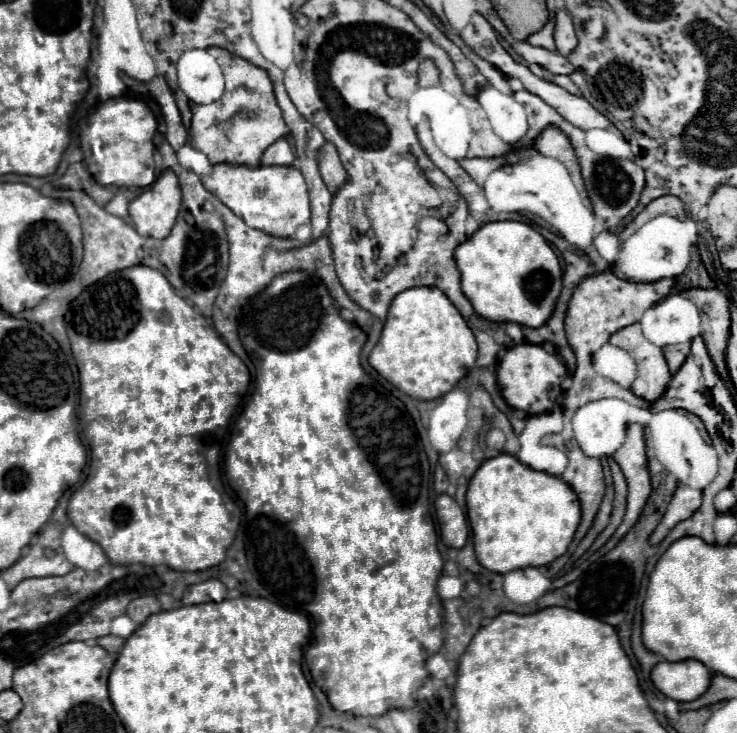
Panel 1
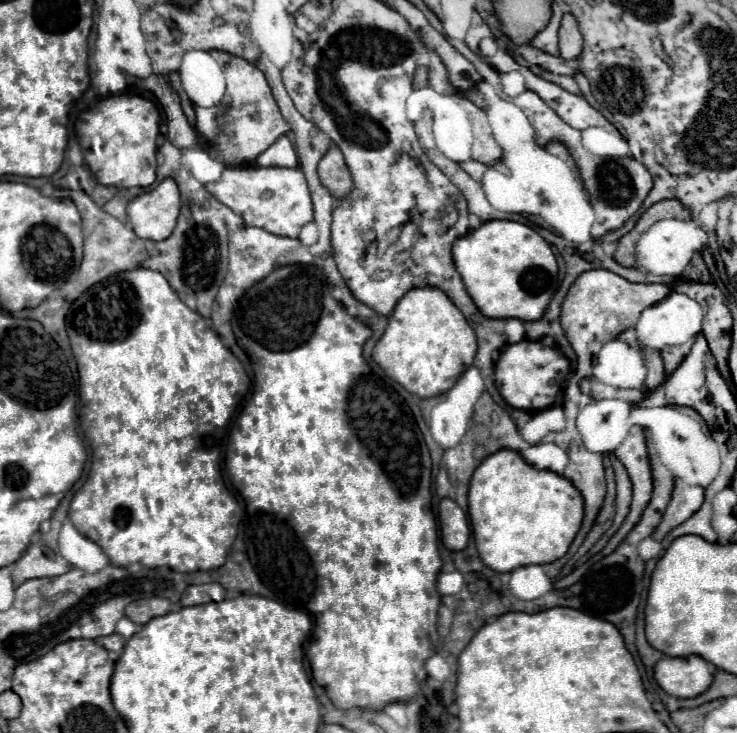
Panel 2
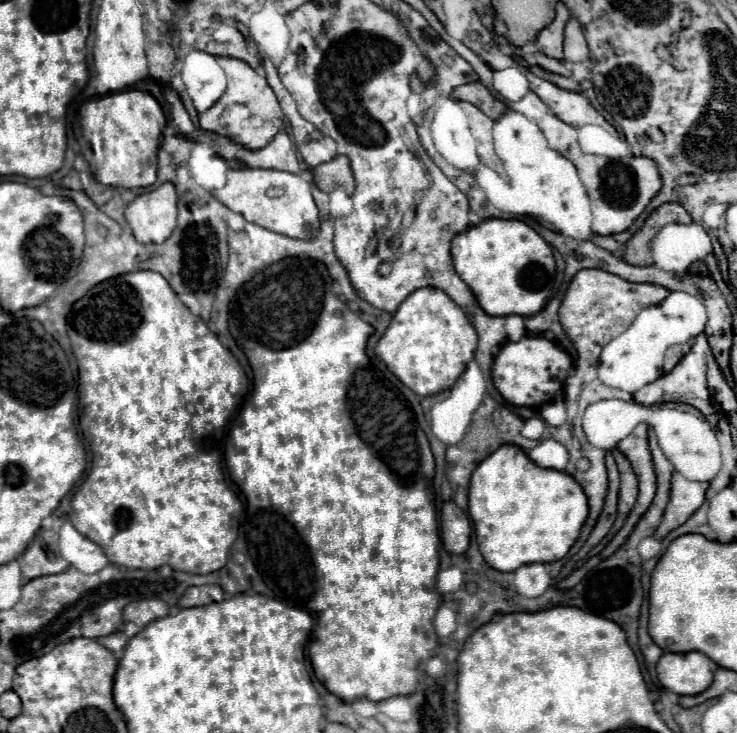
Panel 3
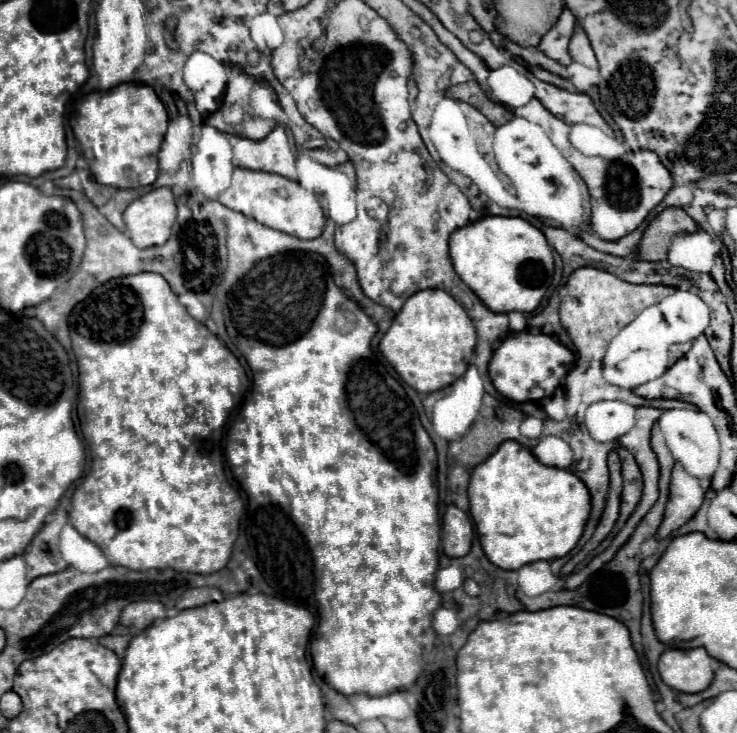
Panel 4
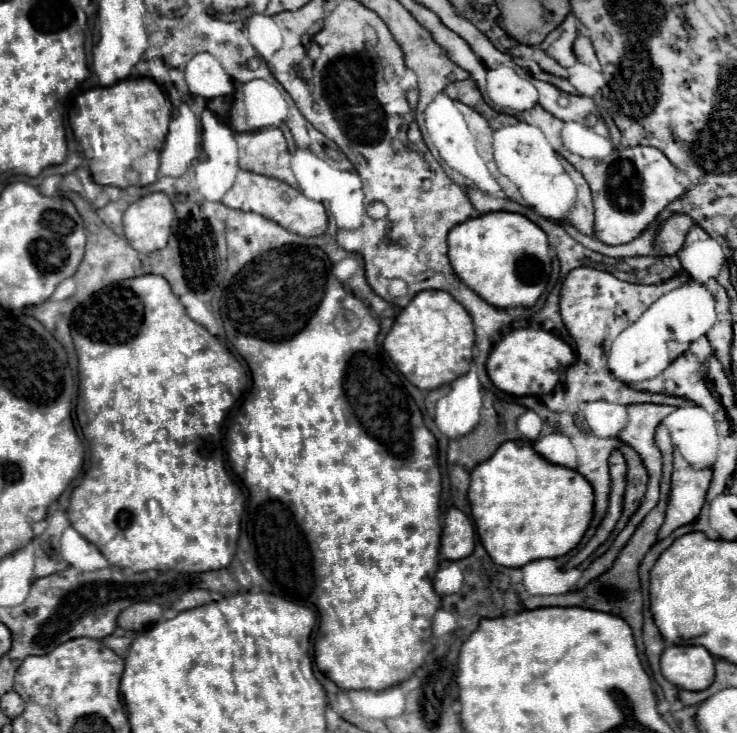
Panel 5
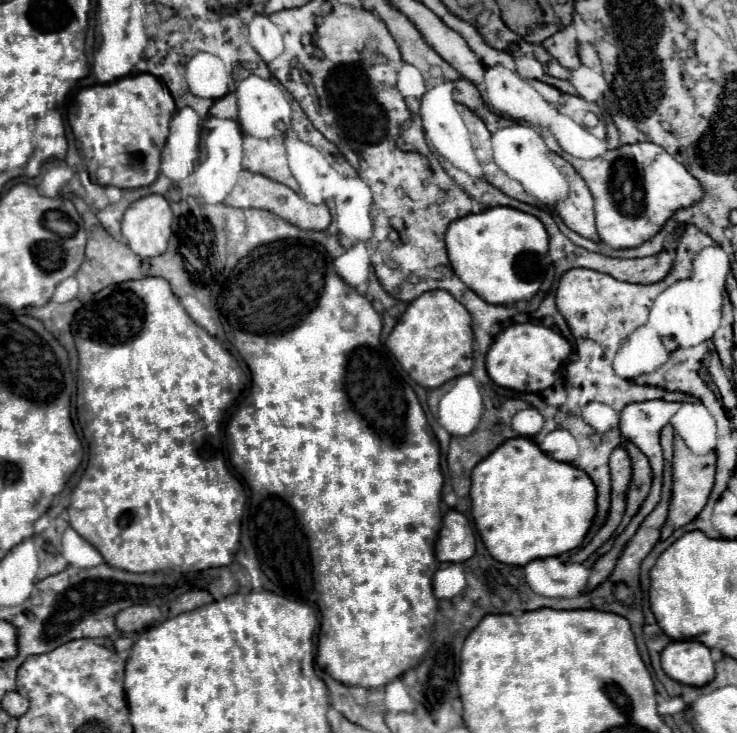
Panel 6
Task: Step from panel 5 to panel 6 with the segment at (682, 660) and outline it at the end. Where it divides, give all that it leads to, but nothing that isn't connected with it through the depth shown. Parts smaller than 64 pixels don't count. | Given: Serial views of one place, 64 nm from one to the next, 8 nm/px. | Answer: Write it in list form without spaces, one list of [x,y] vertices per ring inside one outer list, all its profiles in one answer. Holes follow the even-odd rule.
[[[670,642],[662,652],[662,670],[686,686],[706,686],[714,680],[710,648],[700,642]]]

